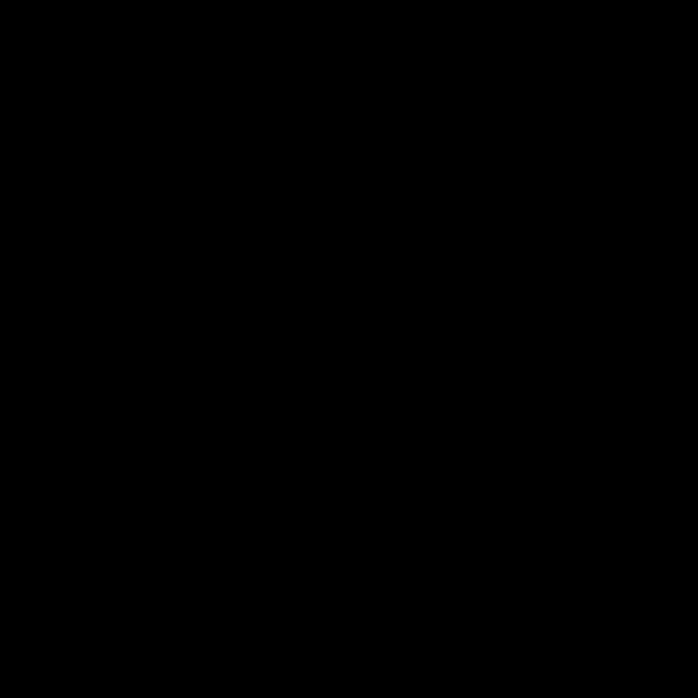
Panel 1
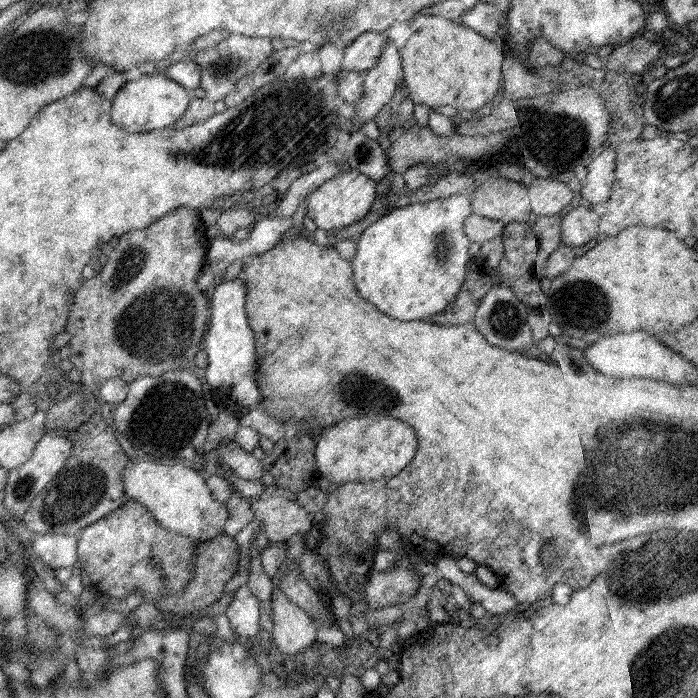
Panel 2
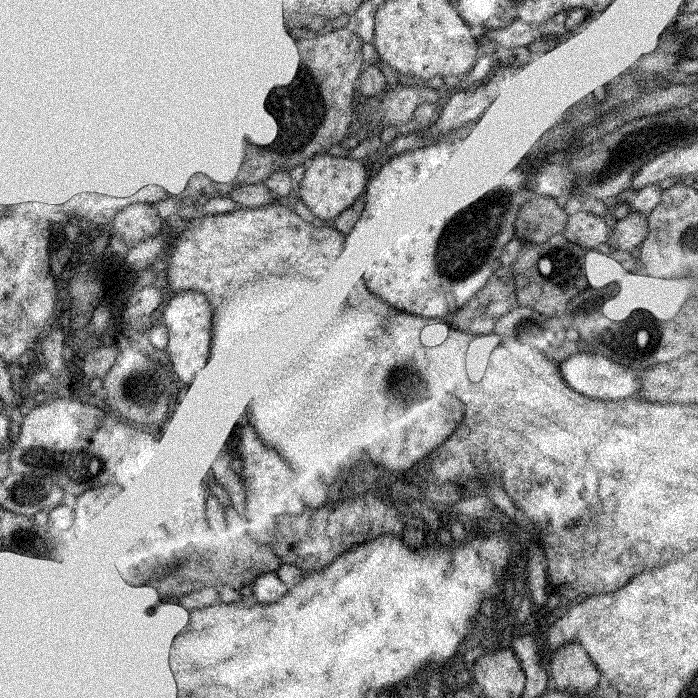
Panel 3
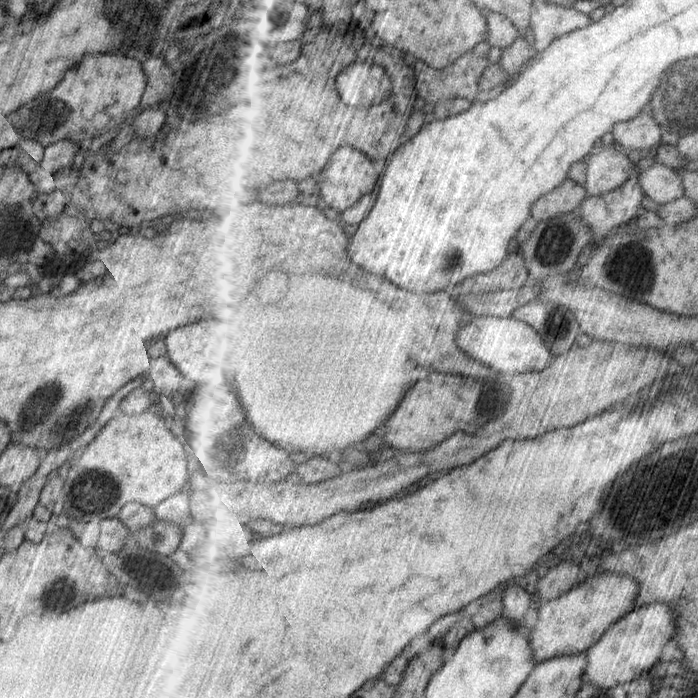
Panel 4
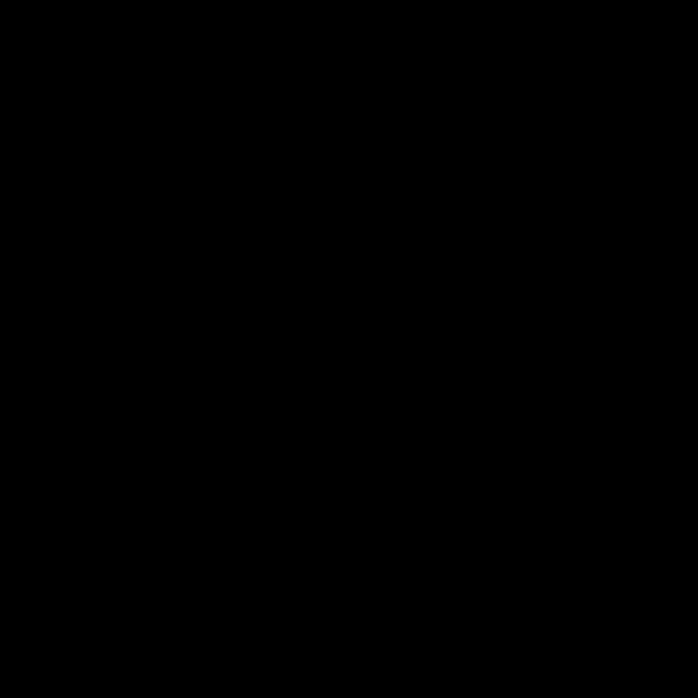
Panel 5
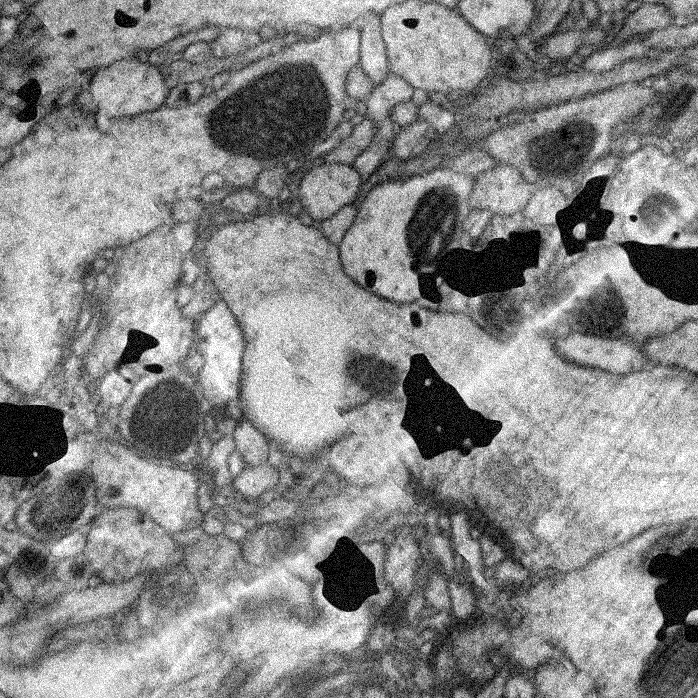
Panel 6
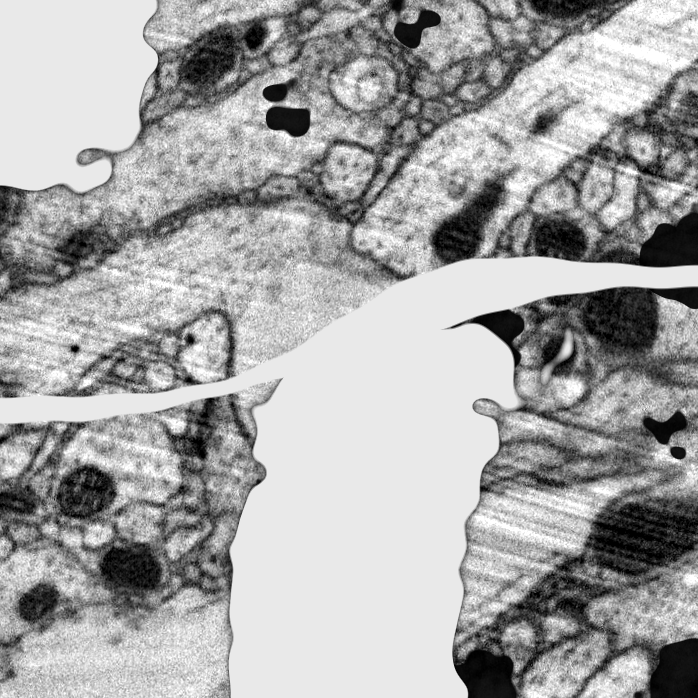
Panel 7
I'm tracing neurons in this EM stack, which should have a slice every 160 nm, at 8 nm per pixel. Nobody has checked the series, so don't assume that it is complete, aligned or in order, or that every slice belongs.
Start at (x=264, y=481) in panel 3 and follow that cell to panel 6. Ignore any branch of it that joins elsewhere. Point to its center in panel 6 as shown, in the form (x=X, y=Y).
(x=249, y=442)

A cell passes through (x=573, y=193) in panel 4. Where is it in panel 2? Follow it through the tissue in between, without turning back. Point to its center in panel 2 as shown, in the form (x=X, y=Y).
(x=499, y=200)

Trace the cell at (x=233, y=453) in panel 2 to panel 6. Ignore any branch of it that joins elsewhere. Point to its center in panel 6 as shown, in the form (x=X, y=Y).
(x=252, y=483)

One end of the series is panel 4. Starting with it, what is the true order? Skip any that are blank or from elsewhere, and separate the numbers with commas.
4, 7, 3, 6, 2

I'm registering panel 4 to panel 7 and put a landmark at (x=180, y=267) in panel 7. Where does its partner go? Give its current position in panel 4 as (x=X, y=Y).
(x=172, y=268)

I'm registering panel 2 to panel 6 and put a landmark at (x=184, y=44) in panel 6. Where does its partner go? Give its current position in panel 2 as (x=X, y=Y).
(x=201, y=60)

